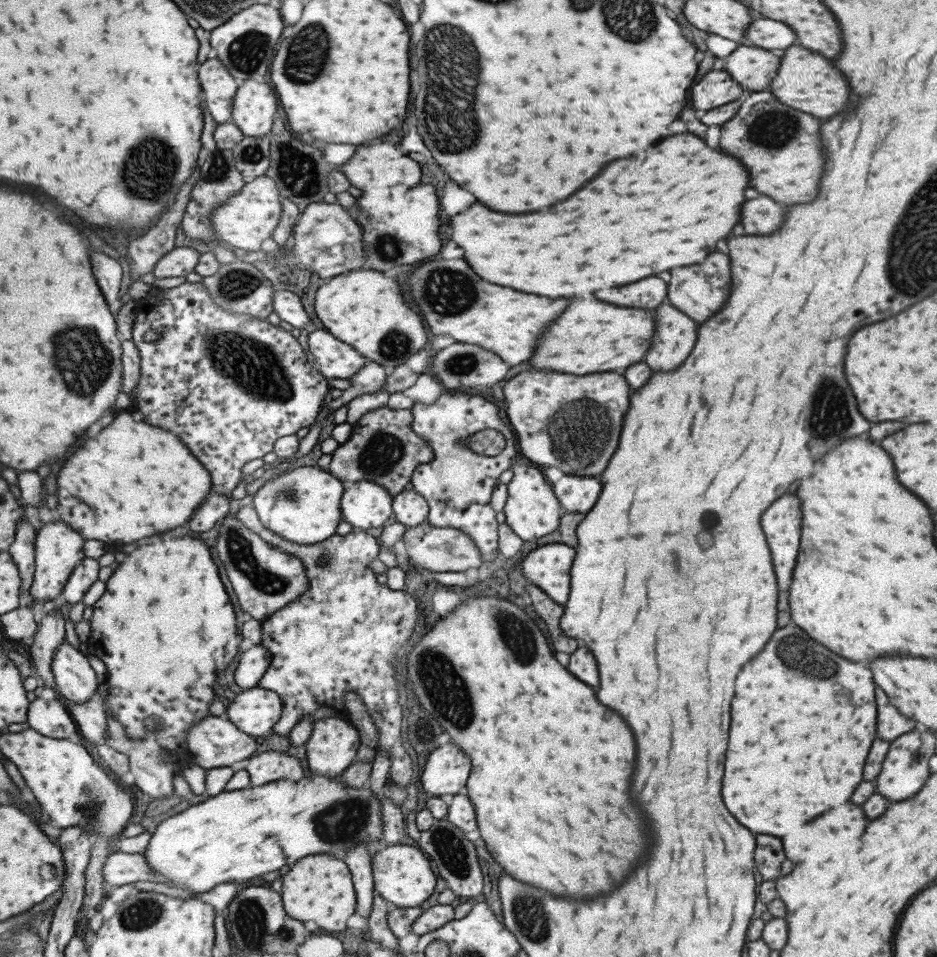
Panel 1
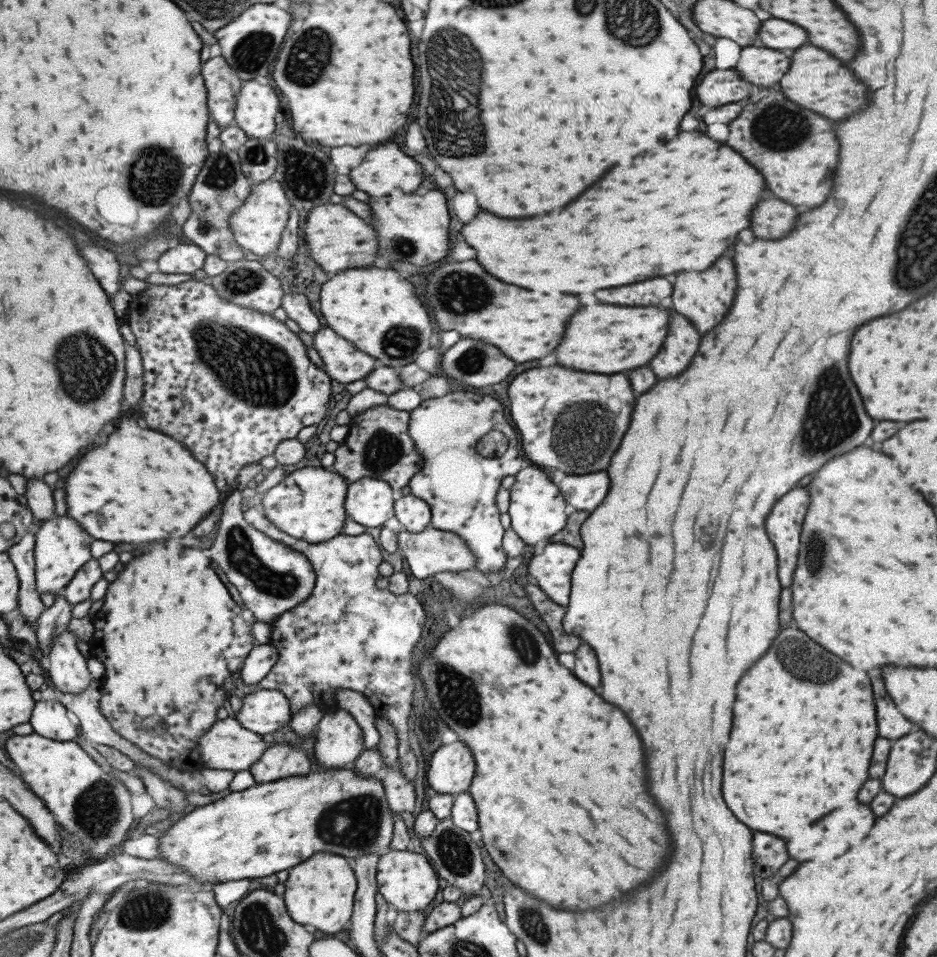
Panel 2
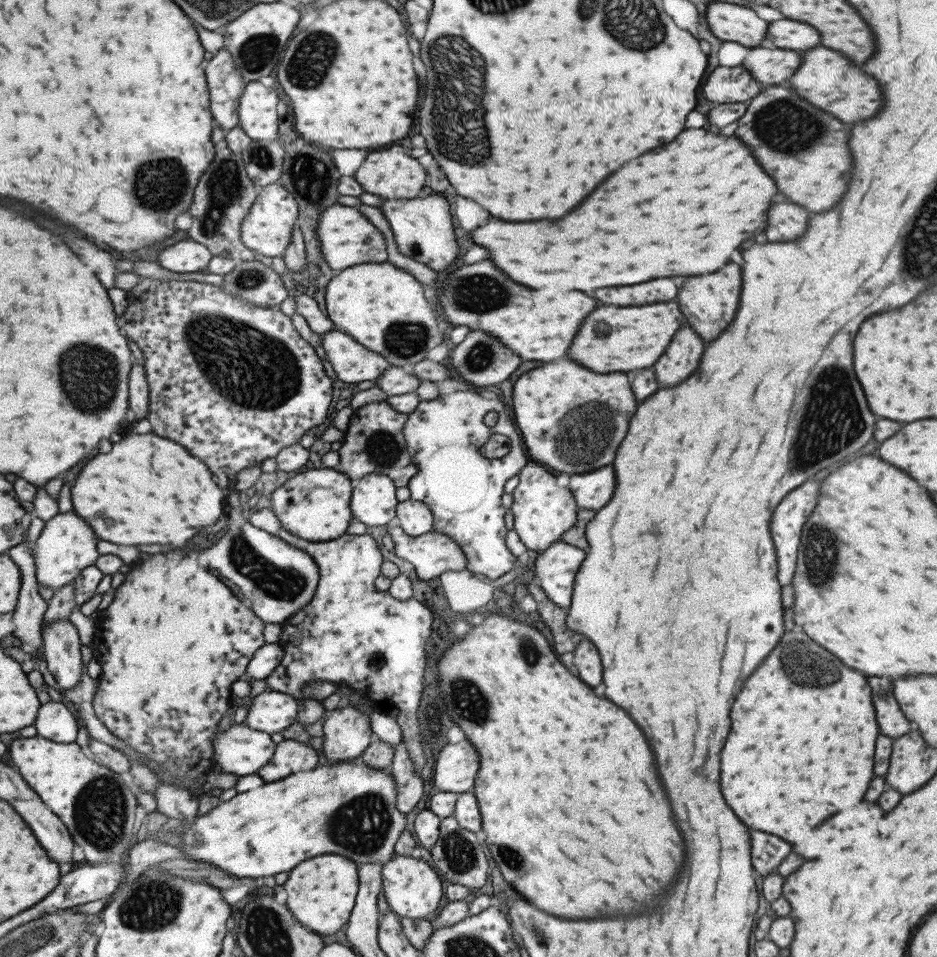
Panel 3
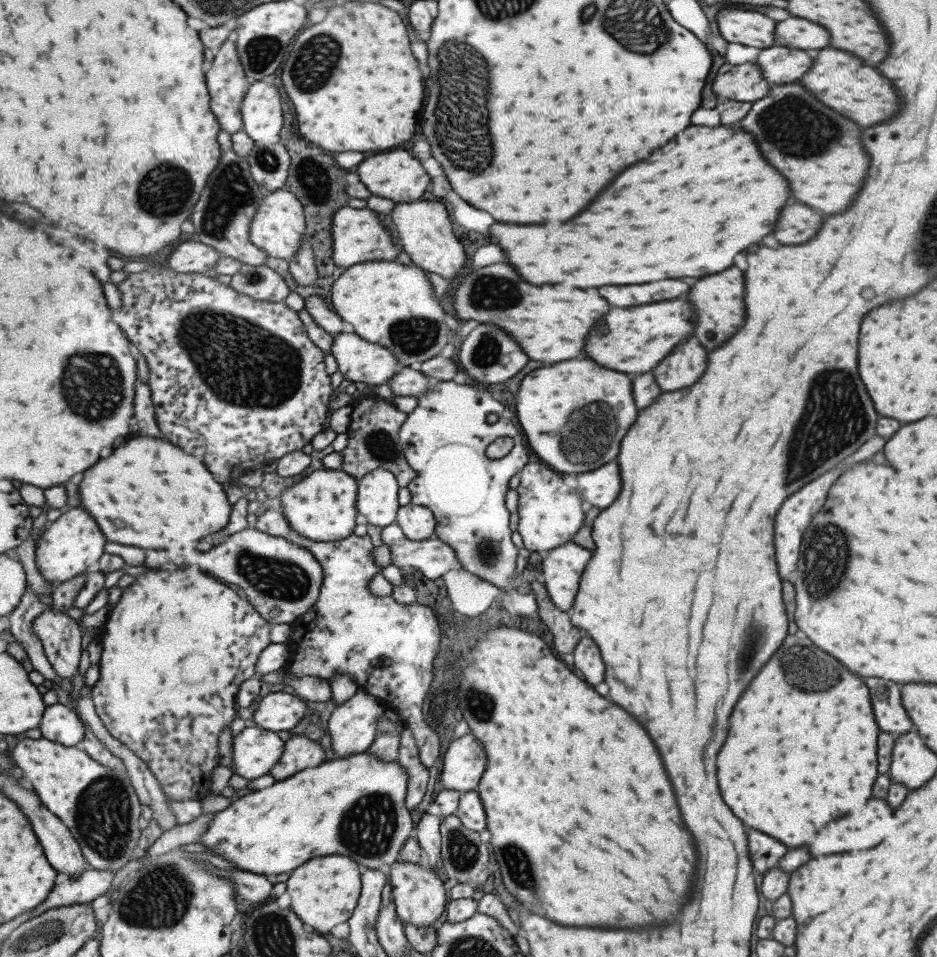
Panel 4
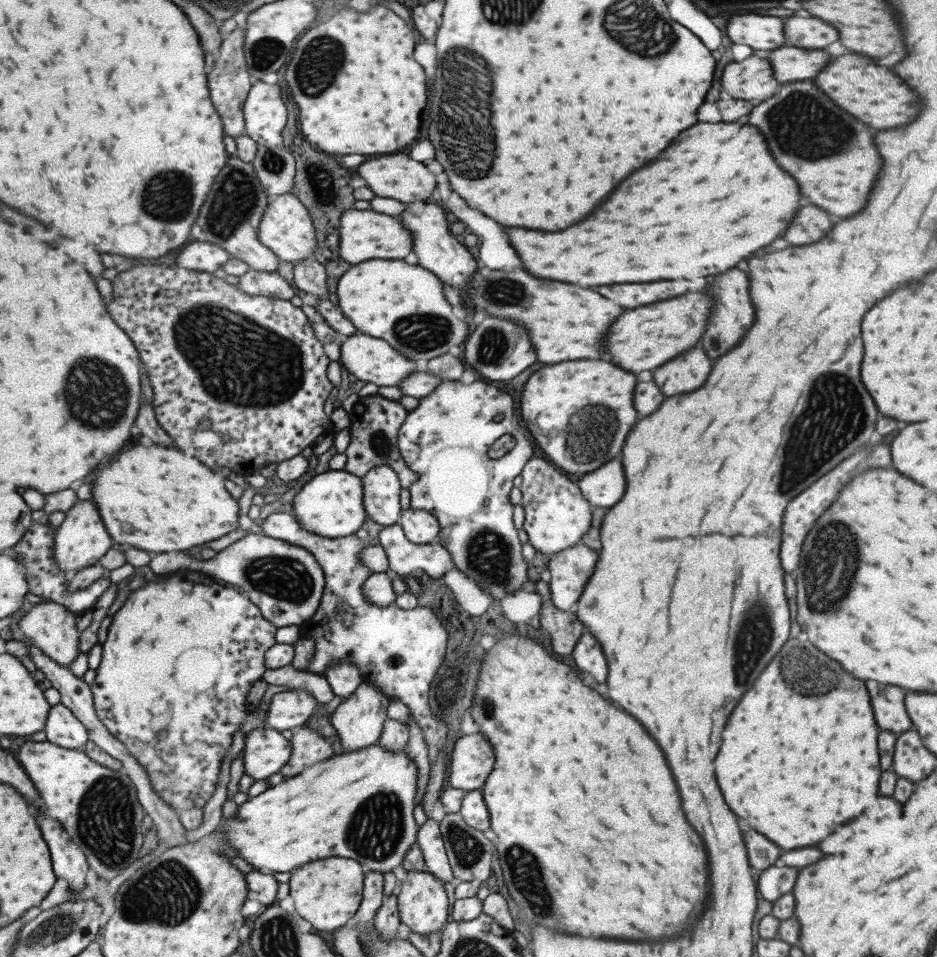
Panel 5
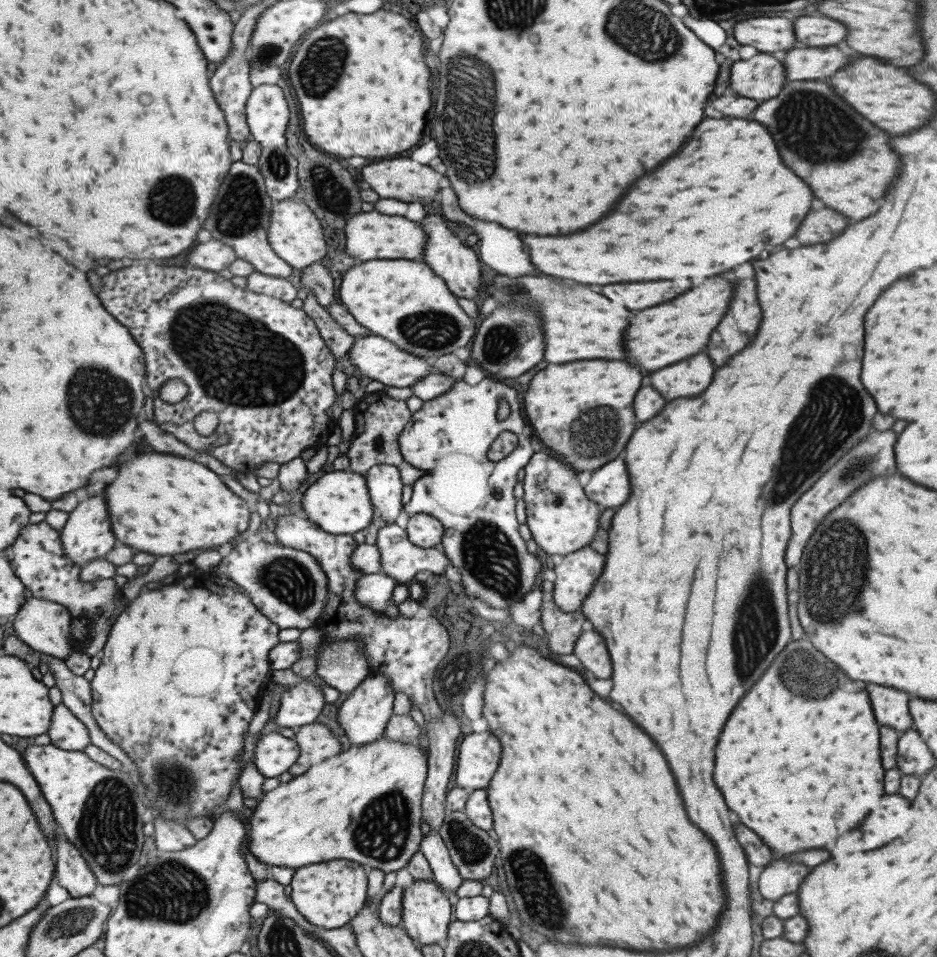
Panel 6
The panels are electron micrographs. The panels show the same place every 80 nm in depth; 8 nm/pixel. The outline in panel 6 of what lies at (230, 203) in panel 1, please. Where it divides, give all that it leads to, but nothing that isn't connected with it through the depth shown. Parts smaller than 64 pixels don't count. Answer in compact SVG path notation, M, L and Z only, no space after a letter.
M293 198L272 203L266 228L266 239L273 252L286 262L287 265L301 270L310 264L319 263L328 251L324 239L324 232L317 217L309 207Z

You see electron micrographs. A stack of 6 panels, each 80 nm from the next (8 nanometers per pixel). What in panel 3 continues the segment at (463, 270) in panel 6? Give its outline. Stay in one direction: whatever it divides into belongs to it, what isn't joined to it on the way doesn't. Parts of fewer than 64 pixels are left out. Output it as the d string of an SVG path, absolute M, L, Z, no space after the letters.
M429 194L413 200L381 200L381 214L393 234L397 252L415 262L425 264L435 272L445 272L457 256L457 243L453 235L449 205L439 194Z

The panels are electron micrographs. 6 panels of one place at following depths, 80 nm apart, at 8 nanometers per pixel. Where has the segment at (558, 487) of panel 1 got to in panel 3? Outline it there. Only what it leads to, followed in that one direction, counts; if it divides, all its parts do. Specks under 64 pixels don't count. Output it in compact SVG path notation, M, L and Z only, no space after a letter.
M611 465L599 470L578 475L570 475L566 486L572 494L579 510L597 510L609 502L615 484Z

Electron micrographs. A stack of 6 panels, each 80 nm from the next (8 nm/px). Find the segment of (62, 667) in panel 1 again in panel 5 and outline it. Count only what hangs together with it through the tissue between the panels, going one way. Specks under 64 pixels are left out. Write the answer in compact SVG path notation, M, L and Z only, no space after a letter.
M46 601L33 605L33 608L24 616L20 627L30 638L33 646L41 647L43 652L56 660L63 667L68 667L79 656L79 636L77 630L78 614L71 612L65 605Z

